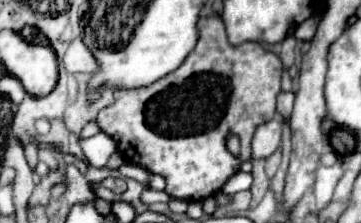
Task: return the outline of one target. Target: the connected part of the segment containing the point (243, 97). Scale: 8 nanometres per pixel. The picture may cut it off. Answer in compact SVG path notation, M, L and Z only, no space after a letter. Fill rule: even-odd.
M219 16L199 18L197 30L199 40L177 70L143 88L115 90L115 102L103 108L97 116L97 124L117 142L119 152L127 162L139 164L149 172L163 176L167 180L167 194L189 202L197 202L219 192L223 184L239 172L241 162L251 158L251 136L255 128L275 116L275 100L281 92L283 72L279 56L265 52L261 44L247 42L233 48L227 42L225 26ZM231 132L241 140L239 156L229 154L225 148L225 138Z

